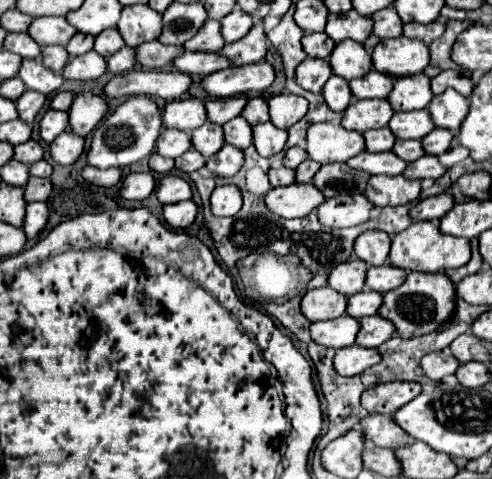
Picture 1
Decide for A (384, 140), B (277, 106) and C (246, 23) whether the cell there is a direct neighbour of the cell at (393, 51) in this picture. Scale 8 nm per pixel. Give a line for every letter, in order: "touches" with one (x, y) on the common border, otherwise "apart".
A: apart
B: apart
C: apart

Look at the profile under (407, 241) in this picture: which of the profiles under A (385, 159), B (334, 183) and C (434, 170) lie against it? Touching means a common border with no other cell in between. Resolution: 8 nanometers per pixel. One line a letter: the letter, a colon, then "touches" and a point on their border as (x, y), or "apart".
A: apart
B: apart
C: apart

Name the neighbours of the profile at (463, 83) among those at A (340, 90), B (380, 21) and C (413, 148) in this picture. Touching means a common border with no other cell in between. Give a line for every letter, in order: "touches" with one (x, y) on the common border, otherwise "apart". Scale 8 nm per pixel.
A: apart
B: apart
C: apart

